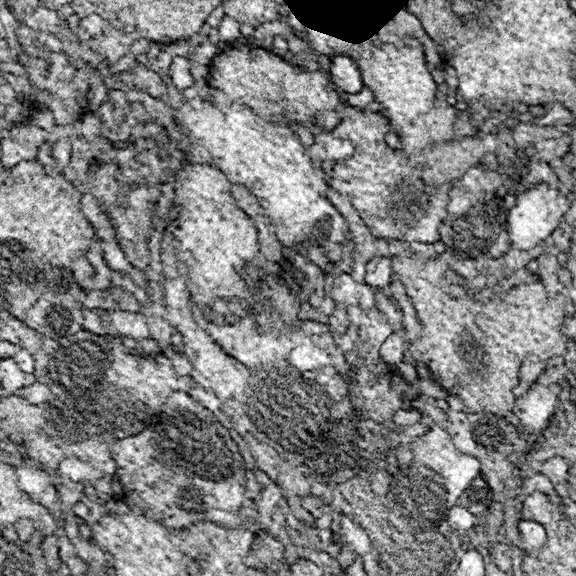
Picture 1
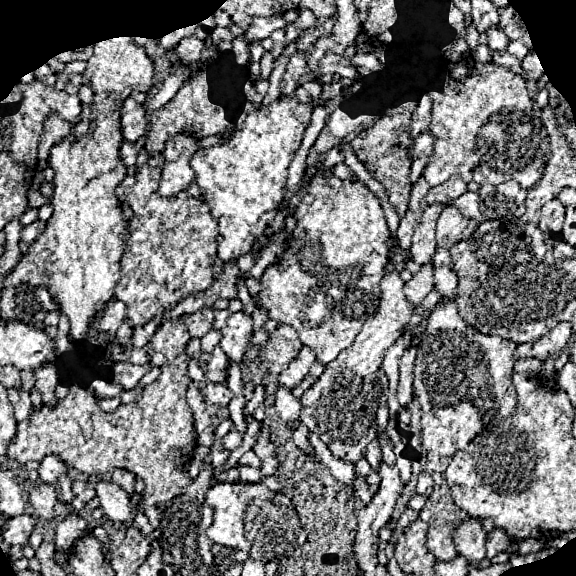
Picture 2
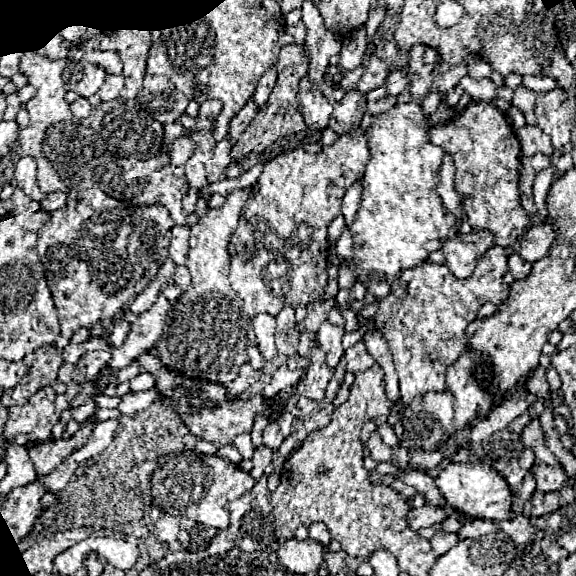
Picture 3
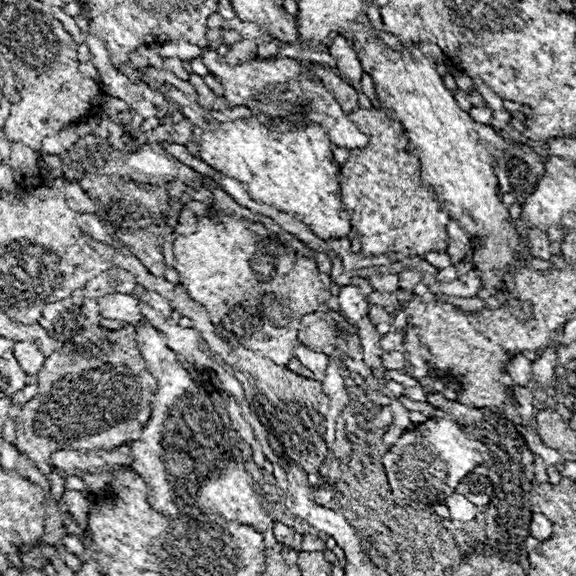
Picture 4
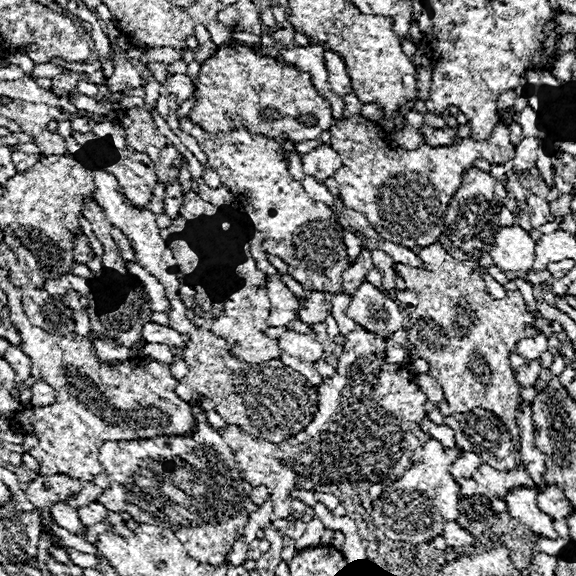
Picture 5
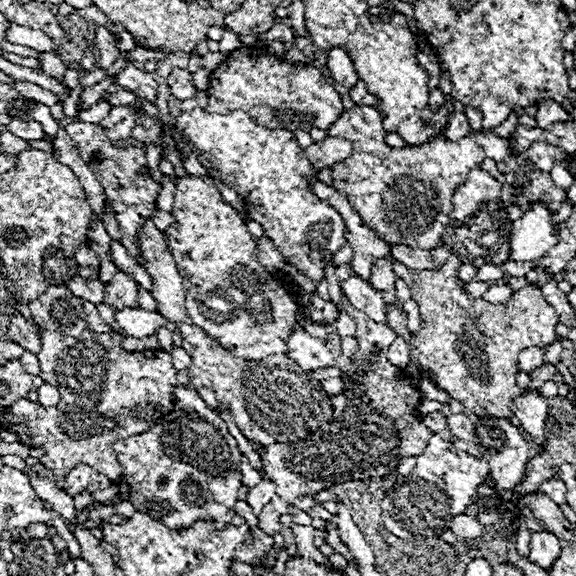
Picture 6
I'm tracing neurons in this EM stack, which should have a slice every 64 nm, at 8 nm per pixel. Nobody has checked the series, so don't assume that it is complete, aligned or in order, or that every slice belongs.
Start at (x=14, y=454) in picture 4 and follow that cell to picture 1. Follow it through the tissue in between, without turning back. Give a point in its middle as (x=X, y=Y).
(x=35, y=483)

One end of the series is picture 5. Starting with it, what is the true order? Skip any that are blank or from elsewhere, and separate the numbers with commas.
5, 6, 1, 3, 2, 4

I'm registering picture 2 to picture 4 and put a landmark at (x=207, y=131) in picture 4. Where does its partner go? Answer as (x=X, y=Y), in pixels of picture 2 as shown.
(x=285, y=110)

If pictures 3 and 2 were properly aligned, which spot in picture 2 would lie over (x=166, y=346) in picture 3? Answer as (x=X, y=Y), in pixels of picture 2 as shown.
(x=369, y=428)

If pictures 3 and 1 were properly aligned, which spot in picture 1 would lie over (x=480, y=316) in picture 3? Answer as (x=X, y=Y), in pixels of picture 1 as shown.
(x=394, y=147)

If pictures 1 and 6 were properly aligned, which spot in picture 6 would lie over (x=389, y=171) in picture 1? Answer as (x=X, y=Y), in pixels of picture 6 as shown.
(x=387, y=170)

